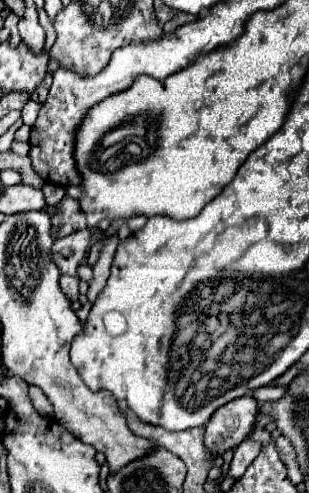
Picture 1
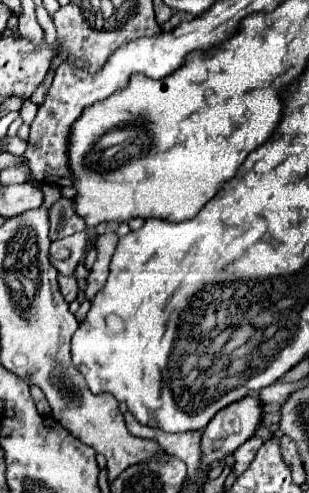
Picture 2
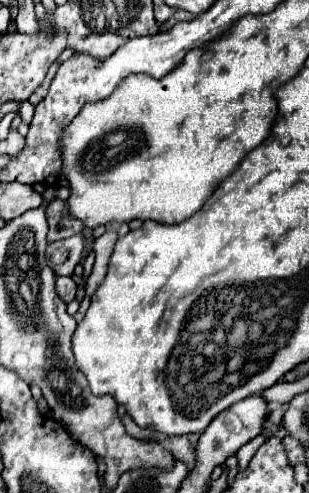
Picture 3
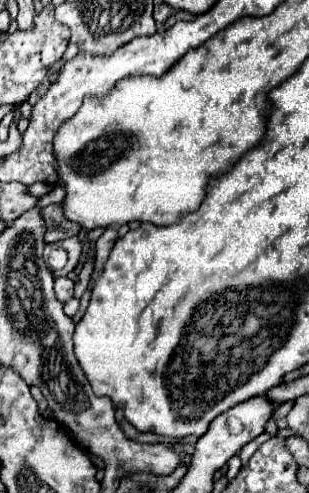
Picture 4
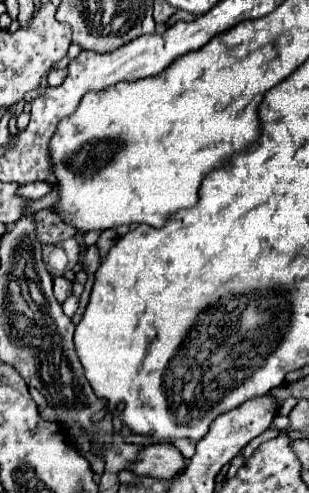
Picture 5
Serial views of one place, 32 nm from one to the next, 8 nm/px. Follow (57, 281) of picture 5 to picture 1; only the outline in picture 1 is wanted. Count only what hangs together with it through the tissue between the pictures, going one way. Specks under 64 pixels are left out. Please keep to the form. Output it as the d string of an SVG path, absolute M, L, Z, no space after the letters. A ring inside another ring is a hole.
M62 276L60 278L60 288L68 296L68 300L78 300L78 284L80 284L78 276Z

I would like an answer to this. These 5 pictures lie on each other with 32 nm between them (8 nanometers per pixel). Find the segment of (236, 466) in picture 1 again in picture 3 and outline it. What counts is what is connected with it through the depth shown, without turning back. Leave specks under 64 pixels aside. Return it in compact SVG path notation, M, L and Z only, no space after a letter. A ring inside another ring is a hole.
M258 435L256 438L252 438L250 442L246 442L238 452L236 452L236 458L238 458L238 472L242 468L246 468L246 462L252 460L252 456L256 454L256 450L262 446L262 444L267 440L263 435Z

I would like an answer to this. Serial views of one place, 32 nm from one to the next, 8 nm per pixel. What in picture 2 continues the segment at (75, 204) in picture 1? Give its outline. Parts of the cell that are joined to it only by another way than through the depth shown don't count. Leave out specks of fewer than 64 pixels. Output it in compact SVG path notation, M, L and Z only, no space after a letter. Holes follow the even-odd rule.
M60 198L50 208L50 238L58 240L82 230L86 230L86 224L84 220L80 220L80 216L76 216L76 210L72 208L72 200Z

